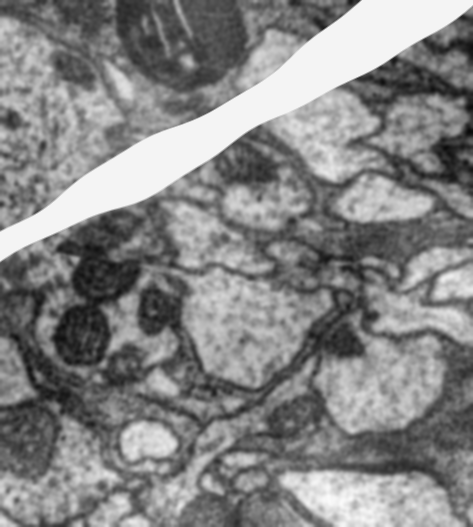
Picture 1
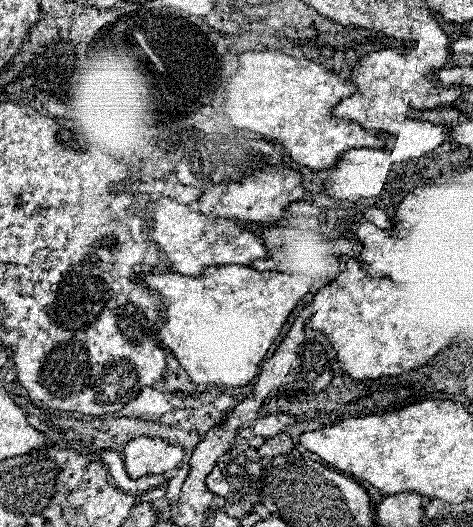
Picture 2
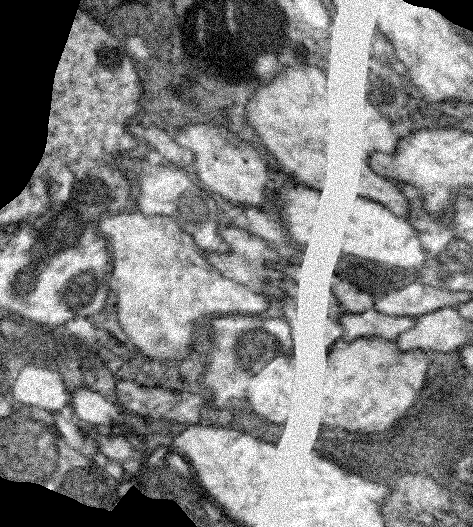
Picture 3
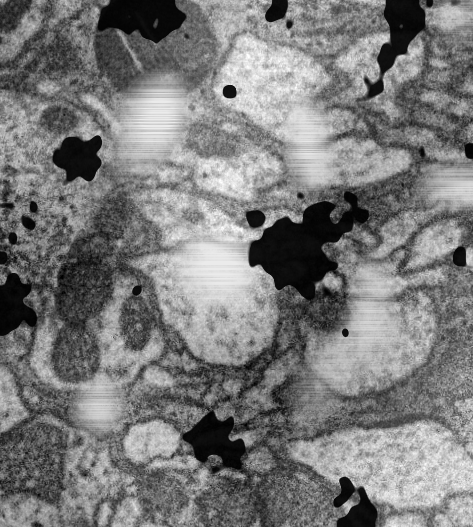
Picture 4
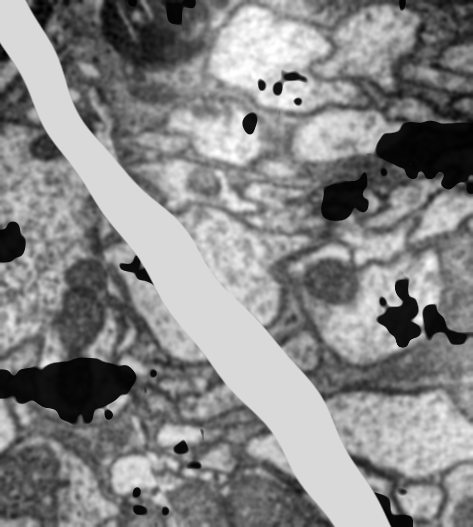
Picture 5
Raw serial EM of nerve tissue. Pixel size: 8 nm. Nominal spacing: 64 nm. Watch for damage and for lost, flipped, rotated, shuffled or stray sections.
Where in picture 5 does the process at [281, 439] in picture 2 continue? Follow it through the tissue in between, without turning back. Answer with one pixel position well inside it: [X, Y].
[217, 458]

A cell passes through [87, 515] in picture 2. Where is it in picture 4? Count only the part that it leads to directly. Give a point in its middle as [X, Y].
[44, 482]

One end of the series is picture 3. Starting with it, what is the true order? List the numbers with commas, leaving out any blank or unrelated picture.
3, 5, 4, 1, 2

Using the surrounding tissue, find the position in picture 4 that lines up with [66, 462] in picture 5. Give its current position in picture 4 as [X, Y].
[71, 435]

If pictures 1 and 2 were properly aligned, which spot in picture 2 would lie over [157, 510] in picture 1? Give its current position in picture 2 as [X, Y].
[170, 521]

